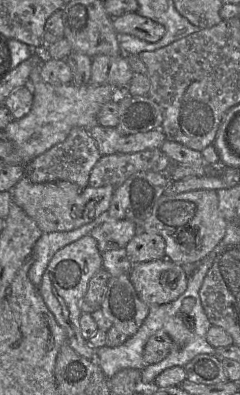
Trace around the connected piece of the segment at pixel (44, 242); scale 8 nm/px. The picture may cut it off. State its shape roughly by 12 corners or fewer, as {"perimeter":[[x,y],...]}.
{"perimeter":[[92,221],[69,232],[43,233],[34,247],[30,281],[39,289],[55,253],[88,235]]}

